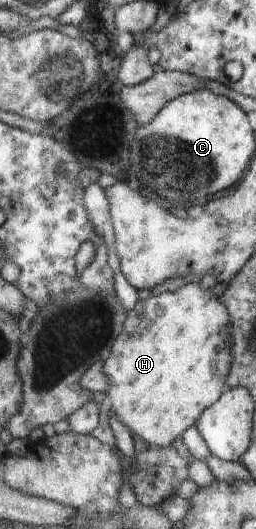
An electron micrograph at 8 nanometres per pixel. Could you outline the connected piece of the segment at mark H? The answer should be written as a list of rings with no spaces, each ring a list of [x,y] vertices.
[[[188,283],[175,292],[138,300],[127,313],[123,330],[112,343],[111,354],[104,359],[103,370],[109,380],[106,400],[115,416],[129,428],[132,436],[151,446],[163,448],[179,438],[187,428],[195,425],[201,413],[215,404],[228,391],[227,376],[231,372],[233,356],[229,350],[229,312],[219,296],[211,292],[211,284]]]

